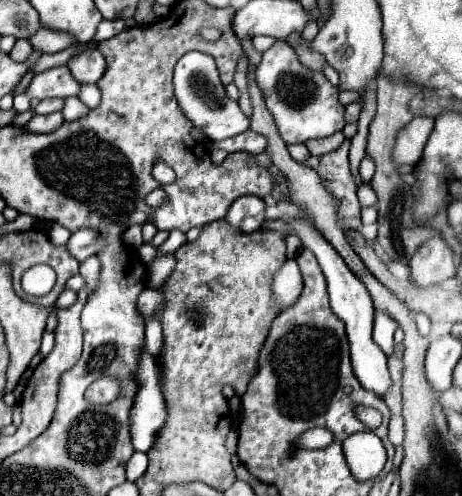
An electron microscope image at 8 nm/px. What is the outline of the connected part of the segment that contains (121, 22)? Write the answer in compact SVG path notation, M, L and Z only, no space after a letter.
M114 19L114 21L102 21L96 29L96 35L90 43L100 43L100 41L106 41L114 35L118 35L120 31L124 29L130 29L136 25L136 19Z

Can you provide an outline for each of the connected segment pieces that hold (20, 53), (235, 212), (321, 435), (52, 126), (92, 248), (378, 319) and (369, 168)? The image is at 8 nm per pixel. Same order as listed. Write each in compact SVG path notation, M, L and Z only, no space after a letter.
M18 39L14 49L10 51L10 57L14 61L26 61L30 57L30 53L32 53L32 43L28 39Z
M244 195L244 197L240 197L240 199L236 199L236 201L232 203L232 209L228 211L226 221L228 221L232 227L238 227L244 217L264 213L264 209L266 209L264 199L260 199L260 197L256 197L256 195Z
M316 427L316 429L310 429L306 433L302 433L298 437L298 445L302 449L318 449L318 447L326 447L330 445L332 441L332 433L328 429L322 429L322 427Z
M50 113L50 115L34 115L26 125L26 133L50 133L56 131L64 123L62 113Z
M80 229L76 233L72 233L72 237L66 243L68 253L76 259L76 261L84 261L90 255L96 253L96 249L100 249L100 237L96 237L96 233L92 233L90 229Z
M376 311L374 317L374 341L380 345L380 349L390 357L394 353L394 331L396 331L396 323L392 323L392 319L388 319L386 313Z
M366 155L366 157L362 159L362 163L360 163L360 175L362 175L362 181L364 181L364 183L368 183L368 181L372 179L372 175L374 175L374 169L376 169L376 165L374 165L374 159L372 159L370 155Z

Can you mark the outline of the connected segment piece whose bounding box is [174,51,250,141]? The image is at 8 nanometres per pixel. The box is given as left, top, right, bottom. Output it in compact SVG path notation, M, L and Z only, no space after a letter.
M200 51L186 53L174 67L174 95L182 113L192 121L196 129L202 129L210 141L222 141L232 135L240 135L250 127L248 117L240 111L238 103L228 99L224 85L220 83L216 63L210 55Z

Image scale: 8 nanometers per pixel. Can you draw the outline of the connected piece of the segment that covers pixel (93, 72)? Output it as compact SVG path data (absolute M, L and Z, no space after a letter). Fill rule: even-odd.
M88 49L68 61L68 69L78 83L96 83L104 75L104 57L98 49Z

